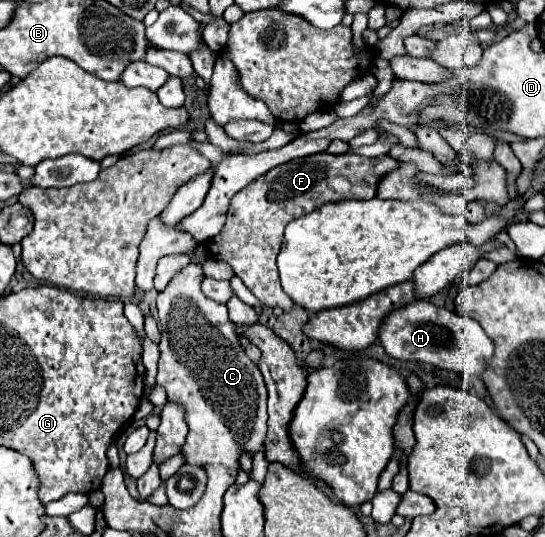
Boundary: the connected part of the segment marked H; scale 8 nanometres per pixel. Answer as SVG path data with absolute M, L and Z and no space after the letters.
M414 301L410 305L392 311L380 329L380 343L386 353L402 361L422 361L438 369L456 371L462 375L476 375L482 379L490 357L494 355L494 343L484 329L456 311L436 307L428 301Z

